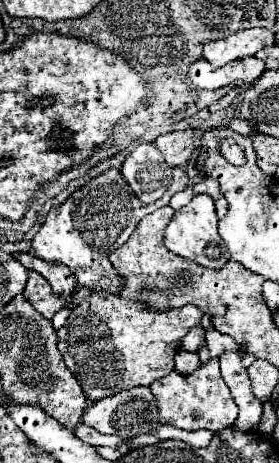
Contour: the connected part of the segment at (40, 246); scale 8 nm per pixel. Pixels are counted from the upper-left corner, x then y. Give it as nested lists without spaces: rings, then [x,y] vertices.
[[[179,167],[173,171],[173,182],[163,194],[163,200],[157,200],[153,204],[143,204],[133,194],[133,190],[127,186],[123,174],[119,168],[109,168],[103,174],[89,180],[85,186],[77,188],[61,206],[53,206],[41,224],[39,232],[33,238],[33,250],[39,258],[47,262],[59,262],[65,264],[71,274],[77,278],[79,284],[91,288],[91,290],[111,290],[111,294],[119,294],[123,280],[117,276],[115,268],[109,262],[109,254],[123,246],[131,232],[137,228],[139,220],[155,212],[161,206],[167,206],[169,200],[177,192],[185,188],[187,176]]]

